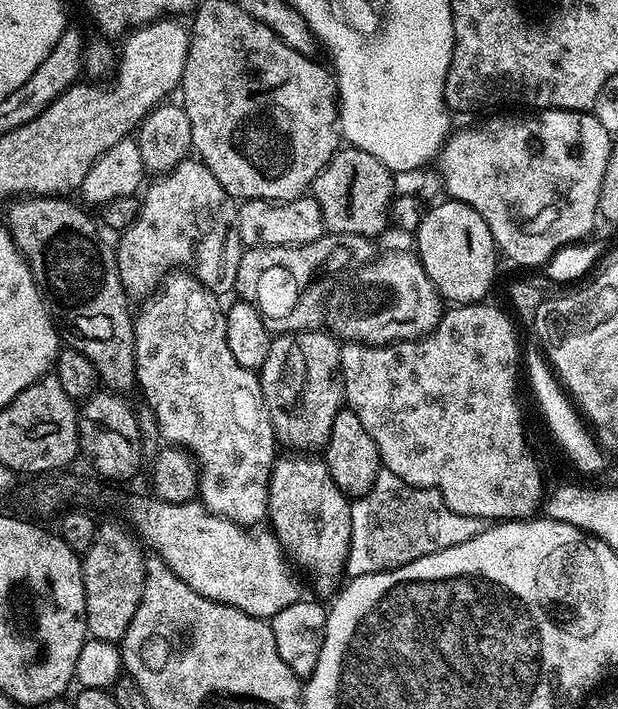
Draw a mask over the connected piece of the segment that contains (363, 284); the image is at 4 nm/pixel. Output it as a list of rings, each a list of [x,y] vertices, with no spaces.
[[[411,251],[408,252],[388,252],[385,256],[377,255],[369,260],[363,268],[357,268],[347,281],[348,289],[331,301],[326,320],[329,325],[332,323],[331,331],[341,341],[357,344],[396,344],[400,340],[421,339],[436,329],[442,315],[442,297],[430,282],[420,257]]]

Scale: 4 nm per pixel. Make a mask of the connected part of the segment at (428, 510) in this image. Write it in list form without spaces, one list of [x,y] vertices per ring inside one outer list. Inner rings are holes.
[[[381,470],[374,486],[365,496],[355,497],[351,501],[350,510],[350,550],[344,563],[345,573],[349,577],[365,576],[389,572],[395,568],[406,566],[426,554],[434,554],[438,550],[446,550],[450,546],[458,546],[485,530],[485,521],[470,518],[466,514],[454,514],[450,506],[435,488],[416,488],[412,484],[402,482],[394,473]]]

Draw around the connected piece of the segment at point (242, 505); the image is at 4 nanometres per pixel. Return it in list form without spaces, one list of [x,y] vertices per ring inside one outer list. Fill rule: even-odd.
[[[173,270],[161,279],[158,287],[143,301],[144,304],[134,316],[134,338],[136,339],[136,383],[139,391],[144,391],[145,405],[151,407],[154,418],[156,419],[156,431],[162,437],[165,436],[169,445],[176,445],[179,448],[185,448],[191,453],[193,459],[199,468],[199,503],[210,509],[216,516],[221,516],[239,524],[241,526],[256,526],[261,519],[262,521],[268,515],[268,483],[272,477],[272,465],[278,458],[276,448],[278,441],[272,423],[270,414],[264,405],[262,398],[262,386],[260,377],[253,369],[238,366],[234,362],[234,354],[230,354],[230,346],[226,342],[226,322],[224,321],[225,309],[220,308],[217,293],[208,288],[197,276],[191,272],[183,270]]]

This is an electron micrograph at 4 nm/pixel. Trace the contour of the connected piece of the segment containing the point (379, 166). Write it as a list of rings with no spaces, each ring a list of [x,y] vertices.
[[[351,146],[341,147],[332,161],[316,175],[310,189],[310,195],[322,210],[325,229],[328,232],[376,238],[390,224],[392,201],[398,192],[392,179],[394,173],[365,150]]]

